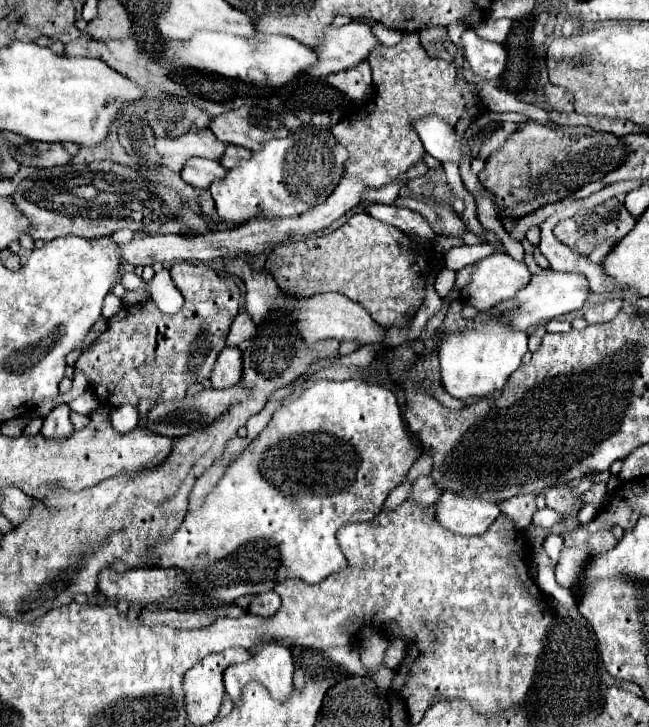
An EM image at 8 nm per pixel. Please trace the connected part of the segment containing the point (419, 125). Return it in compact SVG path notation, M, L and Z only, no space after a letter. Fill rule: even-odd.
M422 116L412 120L412 128L420 136L426 152L438 162L456 162L462 160L462 144L470 138L470 130L460 138L456 130L438 116Z

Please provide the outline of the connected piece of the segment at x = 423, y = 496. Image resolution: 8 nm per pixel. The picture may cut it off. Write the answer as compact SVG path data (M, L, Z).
M420 476L418 480L414 480L410 500L414 500L416 504L430 506L430 504L434 504L440 496L442 496L442 490L434 484L434 480L432 480L430 476Z

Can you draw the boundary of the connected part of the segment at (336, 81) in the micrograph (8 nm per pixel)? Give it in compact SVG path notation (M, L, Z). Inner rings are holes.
M368 60L348 68L348 70L342 70L342 72L336 72L336 74L330 74L328 78L328 84L338 88L340 92L344 92L346 96L350 96L352 100L362 100L366 90L370 88L372 84L372 78L370 78L370 66L368 66Z

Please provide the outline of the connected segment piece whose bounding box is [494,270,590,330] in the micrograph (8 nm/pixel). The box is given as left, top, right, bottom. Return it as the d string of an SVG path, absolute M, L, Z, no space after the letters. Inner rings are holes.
M548 270L542 272L538 276L532 276L528 286L524 290L520 290L520 294L516 294L516 298L502 302L500 306L496 306L494 310L510 310L512 308L512 324L516 328L532 328L538 326L540 322L548 322L556 316L580 310L586 302L590 294L588 288L588 280L582 272L556 272L556 270Z

